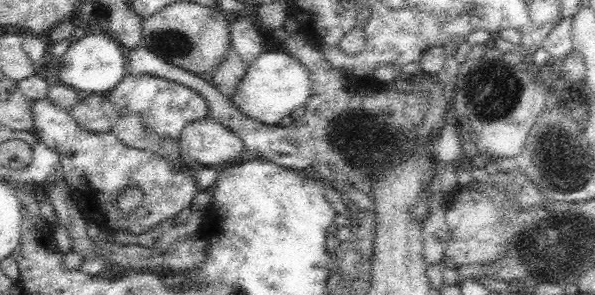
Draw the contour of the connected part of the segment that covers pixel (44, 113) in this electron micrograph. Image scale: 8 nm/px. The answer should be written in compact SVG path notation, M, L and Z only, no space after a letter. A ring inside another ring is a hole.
M34 74L17 84L20 91L33 101L32 133L40 137L49 149L58 153L60 171L70 188L72 201L82 216L92 217L86 221L94 221L108 236L120 231L138 235L162 221L174 220L183 209L192 206L192 200L200 188L194 171L190 171L183 162L177 164L149 150L130 148L112 132L93 133L83 129L74 120L70 110L62 109L50 101L47 97L50 86L42 76ZM128 187L140 189L144 200L132 215L123 215L117 205L117 198Z

